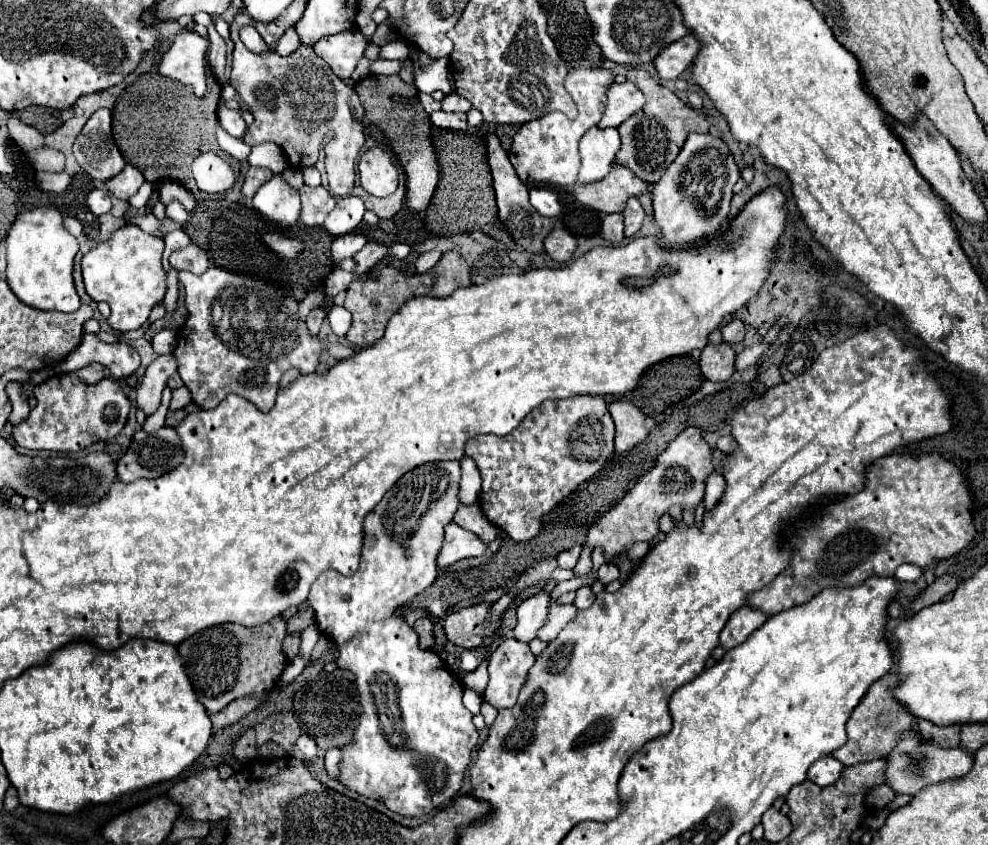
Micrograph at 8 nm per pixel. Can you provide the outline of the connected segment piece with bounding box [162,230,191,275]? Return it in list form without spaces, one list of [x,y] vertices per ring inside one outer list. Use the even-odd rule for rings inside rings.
[[[183,230],[173,231],[165,239],[165,248],[162,256],[162,265],[166,275],[169,272],[169,256],[171,252],[186,247],[191,243],[191,239]]]

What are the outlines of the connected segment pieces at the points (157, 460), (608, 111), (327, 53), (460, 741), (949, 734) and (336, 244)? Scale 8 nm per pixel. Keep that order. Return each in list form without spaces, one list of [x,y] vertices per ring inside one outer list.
[[[161,427],[155,435],[137,431],[129,449],[117,461],[117,479],[131,483],[141,477],[159,477],[181,463],[183,449],[175,429]]]
[[[629,81],[613,83],[607,89],[607,107],[605,107],[603,119],[599,121],[599,127],[601,129],[619,127],[637,109],[641,109],[643,103],[645,103],[645,97],[633,83],[629,83]]]
[[[355,27],[345,33],[321,37],[313,45],[313,49],[319,57],[323,57],[329,63],[333,73],[345,81],[353,75],[357,61],[363,57],[365,45],[367,45],[367,37],[361,33],[359,27]]]
[[[459,461],[425,463],[405,473],[365,517],[365,539],[357,573],[345,577],[329,569],[317,577],[309,593],[309,605],[315,611],[317,627],[337,645],[337,667],[355,675],[363,707],[351,743],[339,747],[343,755],[339,781],[347,789],[375,799],[387,809],[407,817],[427,815],[459,791],[463,773],[471,761],[471,751],[479,741],[479,733],[471,719],[481,709],[481,695],[475,689],[465,689],[463,693],[463,683],[447,669],[441,657],[419,647],[415,629],[407,625],[401,613],[401,607],[409,605],[415,595],[425,591],[437,579],[437,555],[445,541],[443,529],[453,521],[455,511],[461,507],[459,479]]]
[[[917,721],[917,729],[925,733],[925,737],[933,737],[937,745],[957,745],[959,741],[959,729],[957,725],[951,725],[949,729],[941,729],[937,725],[929,725],[929,721]]]
[[[349,233],[343,237],[337,237],[331,245],[331,261],[333,267],[337,267],[343,259],[351,259],[357,251],[363,249],[363,245],[367,243],[367,237],[363,233]]]

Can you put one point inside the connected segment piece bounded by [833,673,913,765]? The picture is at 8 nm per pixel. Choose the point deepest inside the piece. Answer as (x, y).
(877, 721)

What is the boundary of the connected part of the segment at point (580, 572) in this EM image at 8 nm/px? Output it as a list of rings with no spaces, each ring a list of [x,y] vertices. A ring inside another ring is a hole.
[[[583,549],[577,565],[575,565],[575,577],[585,577],[585,575],[591,575],[591,569],[593,569],[593,563],[591,563],[591,553],[589,549]]]

